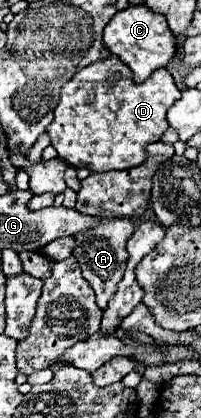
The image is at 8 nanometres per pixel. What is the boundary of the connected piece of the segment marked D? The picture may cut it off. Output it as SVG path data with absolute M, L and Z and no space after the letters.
M117 58L93 62L79 70L63 88L61 100L55 108L55 120L47 134L59 158L73 168L89 168L91 172L127 170L145 162L145 146L159 142L167 124L167 110L181 98L173 76L159 68L143 84L135 84L131 70Z

